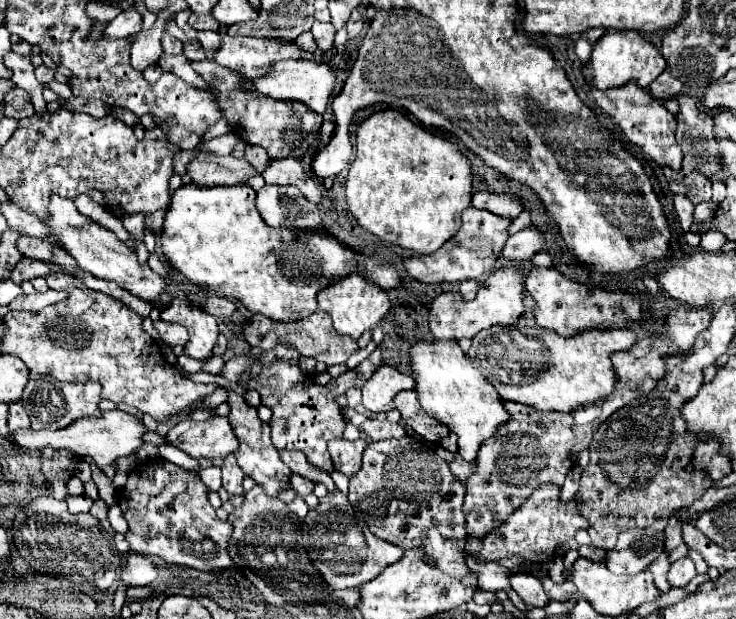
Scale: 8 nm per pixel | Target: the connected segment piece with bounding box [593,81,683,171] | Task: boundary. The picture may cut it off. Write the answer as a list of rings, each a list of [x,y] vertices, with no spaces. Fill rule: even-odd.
[[[623,85],[621,89],[607,89],[607,91],[597,91],[593,89],[593,97],[597,101],[598,107],[607,115],[611,115],[619,127],[623,129],[625,137],[639,147],[643,153],[647,153],[657,165],[661,167],[671,167],[673,171],[681,169],[681,147],[675,141],[675,117],[663,107],[663,103],[655,101],[649,91],[643,91],[639,85]]]

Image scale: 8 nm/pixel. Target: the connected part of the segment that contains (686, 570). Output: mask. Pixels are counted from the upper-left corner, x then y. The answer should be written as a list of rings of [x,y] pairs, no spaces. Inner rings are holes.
[[[683,557],[671,565],[669,583],[673,587],[685,587],[695,575],[697,575],[697,571],[695,571],[695,563],[691,561],[691,557]]]

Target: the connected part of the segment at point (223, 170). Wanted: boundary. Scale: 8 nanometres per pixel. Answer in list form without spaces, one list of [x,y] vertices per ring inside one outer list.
[[[199,151],[195,157],[191,157],[187,175],[197,187],[215,187],[243,183],[247,177],[257,175],[257,171],[245,159],[235,159],[233,155],[219,157]]]

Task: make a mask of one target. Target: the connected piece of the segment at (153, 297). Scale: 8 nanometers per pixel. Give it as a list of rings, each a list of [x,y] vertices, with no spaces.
[[[53,197],[53,201],[49,203],[49,213],[51,219],[45,221],[45,225],[49,225],[49,231],[53,233],[53,239],[57,239],[61,243],[61,247],[75,257],[75,261],[79,263],[79,267],[95,277],[107,279],[107,281],[115,281],[121,289],[129,291],[131,295],[137,295],[145,301],[151,303],[159,303],[161,295],[167,291],[167,281],[165,277],[161,277],[159,273],[151,271],[151,267],[145,263],[141,265],[137,261],[137,253],[133,247],[121,243],[115,233],[111,233],[109,229],[101,227],[97,221],[81,215],[75,207],[73,201],[69,199],[61,199],[61,197]]]

